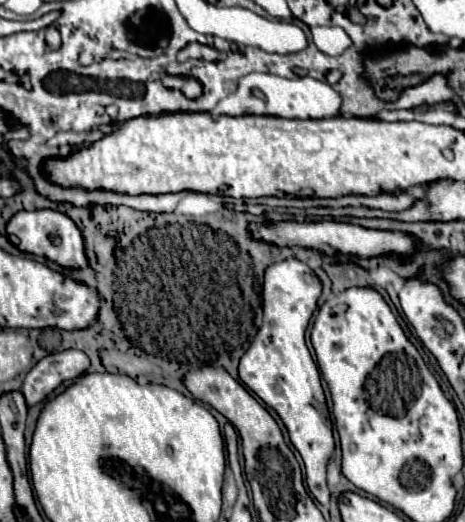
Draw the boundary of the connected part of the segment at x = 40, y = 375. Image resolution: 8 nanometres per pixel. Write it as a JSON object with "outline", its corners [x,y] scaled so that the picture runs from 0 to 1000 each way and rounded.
{"outline":[[[138,670],[95,682],[60,716],[47,739],[60,778],[90,770],[112,755],[138,728],[176,720],[194,701],[194,690],[172,670]]]}

